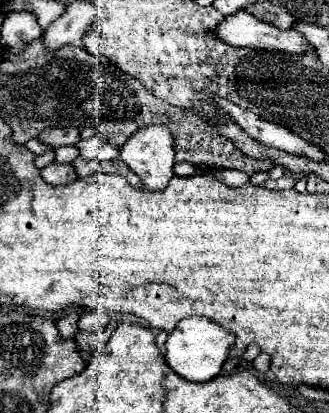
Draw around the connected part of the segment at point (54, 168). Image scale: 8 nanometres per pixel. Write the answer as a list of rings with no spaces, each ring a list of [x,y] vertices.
[[[52,163],[48,167],[44,167],[40,171],[42,179],[46,183],[50,183],[52,187],[62,187],[62,185],[70,185],[74,183],[78,177],[76,177],[76,171],[72,165],[60,165],[60,163]]]

